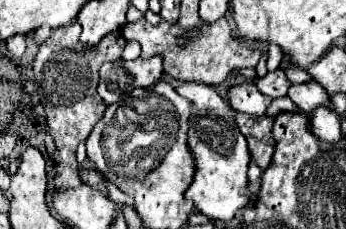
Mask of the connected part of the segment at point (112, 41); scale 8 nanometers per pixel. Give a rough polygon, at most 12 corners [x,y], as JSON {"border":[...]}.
{"border":[[81,25],[52,29],[33,59],[61,187],[83,185],[75,151],[103,117],[99,68],[125,49],[95,47]]}

